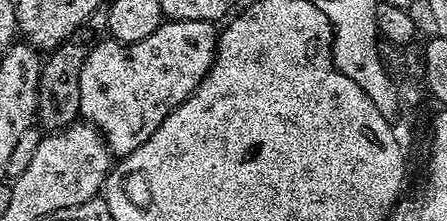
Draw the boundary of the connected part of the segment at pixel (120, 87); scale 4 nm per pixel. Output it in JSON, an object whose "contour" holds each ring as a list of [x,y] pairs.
{"contour":[[[169,20],[162,22],[155,34],[147,34],[134,44],[120,44],[112,38],[102,39],[89,49],[87,62],[83,62],[83,74],[79,74],[80,119],[92,124],[104,138],[114,157],[120,158],[139,150],[159,126],[180,104],[193,94],[211,70],[217,57],[219,28],[212,20]]]}

